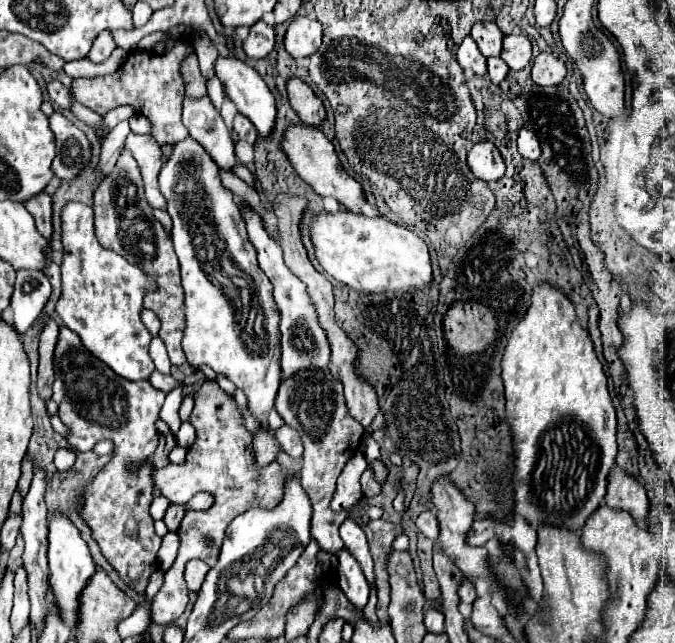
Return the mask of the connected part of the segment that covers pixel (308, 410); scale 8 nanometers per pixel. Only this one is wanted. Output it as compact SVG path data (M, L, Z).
M303 370L293 378L281 382L275 410L281 414L285 424L295 428L301 434L305 452L303 452L303 468L301 468L301 486L311 498L313 504L313 520L311 520L311 536L317 540L321 550L331 554L343 548L343 540L339 538L339 524L347 518L347 512L333 512L329 508L331 496L335 492L335 482L347 464L347 460L355 454L363 426L355 422L345 408L343 386L331 372L321 370Z

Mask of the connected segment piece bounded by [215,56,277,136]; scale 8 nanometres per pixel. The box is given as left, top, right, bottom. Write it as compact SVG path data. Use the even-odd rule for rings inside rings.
M219 56L219 58L215 60L215 74L217 74L217 78L219 78L221 84L223 84L227 98L235 102L237 110L253 122L253 126L257 128L259 136L267 136L267 134L273 130L277 108L275 108L275 98L273 98L273 94L269 92L269 88L267 88L267 84L263 82L263 78L259 76L259 72L253 70L251 66L247 66L245 62L241 62L241 60L235 58L235 56L227 56L227 58Z

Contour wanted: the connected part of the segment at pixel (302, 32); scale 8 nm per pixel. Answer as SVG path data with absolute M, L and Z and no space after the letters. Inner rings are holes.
M297 16L285 32L285 50L293 58L311 56L321 46L323 28L315 18Z

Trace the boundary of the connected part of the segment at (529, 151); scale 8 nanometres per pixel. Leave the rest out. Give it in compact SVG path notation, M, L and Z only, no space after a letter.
M521 128L521 130L519 130L517 144L519 144L519 154L521 154L523 158L537 160L537 158L541 156L541 146L539 146L539 140L537 140L537 136L535 136L531 130Z

